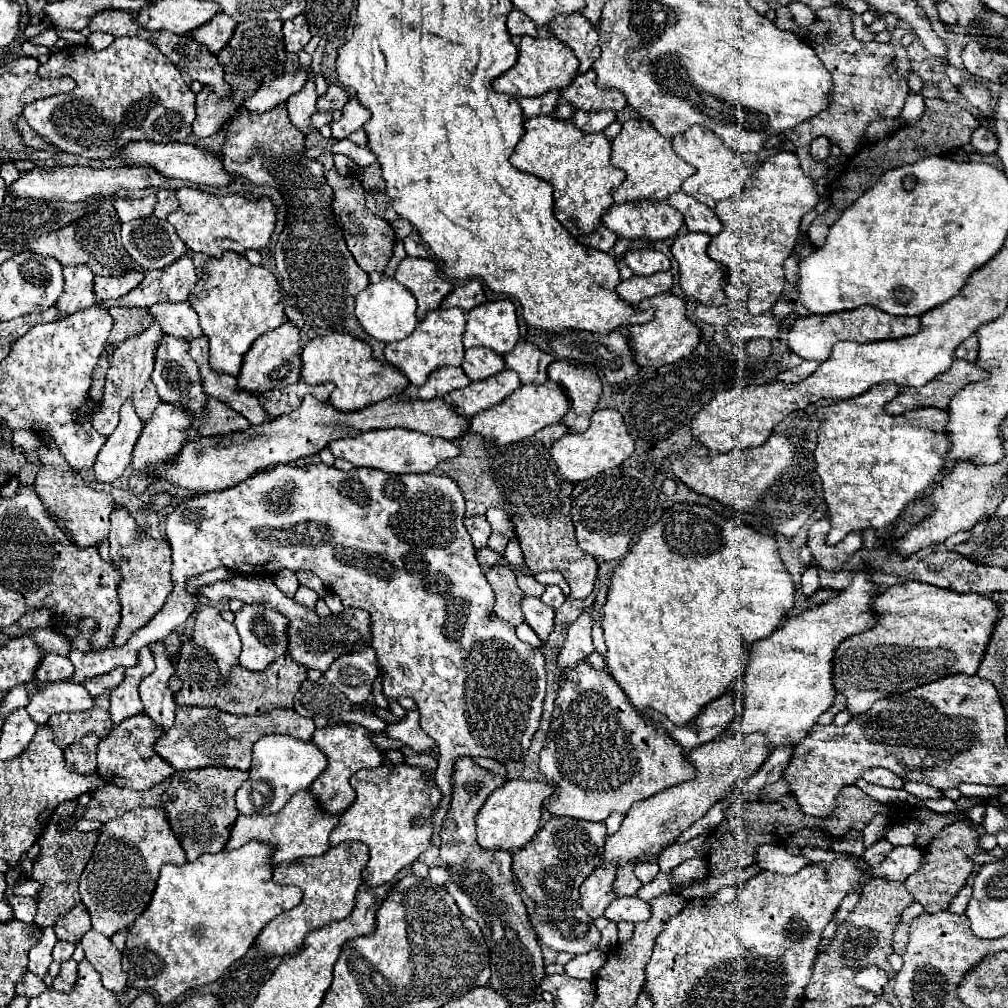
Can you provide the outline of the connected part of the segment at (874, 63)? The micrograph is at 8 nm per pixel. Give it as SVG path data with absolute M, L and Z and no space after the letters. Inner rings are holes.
M829 6L823 8L815 14L815 24L807 28L799 28L793 24L789 10L777 8L777 18L775 24L783 30L791 30L799 34L815 54L821 58L825 68L833 76L833 90L831 90L831 102L828 108L819 112L819 116L805 120L803 124L791 128L785 132L785 136L795 144L797 156L801 160L801 168L813 178L821 178L827 172L827 164L817 164L809 156L809 144L817 136L827 136L833 144L837 144L843 152L843 156L853 157L857 154L857 144L861 142L865 128L873 120L887 120L887 118L897 118L903 110L905 98L909 94L907 80L903 76L897 76L893 72L887 72L887 64L893 58L893 46L891 44L881 44L881 42L869 42L863 44L853 38L851 30L851 12L839 6Z

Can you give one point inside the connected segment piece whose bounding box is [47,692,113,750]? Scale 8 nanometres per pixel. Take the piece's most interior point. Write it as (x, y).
(67, 727)

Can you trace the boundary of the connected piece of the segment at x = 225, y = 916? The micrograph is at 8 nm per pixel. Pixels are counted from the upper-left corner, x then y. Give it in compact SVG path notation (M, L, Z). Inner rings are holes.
M253 840L231 852L203 854L195 862L185 862L183 866L165 864L149 906L129 928L127 948L121 956L123 970L129 974L127 986L149 990L161 1004L171 1004L189 990L215 982L253 946L255 936L269 920L295 908L301 902L303 892L297 886L277 886L271 882L273 870L269 864L269 852L271 848L267 844Z

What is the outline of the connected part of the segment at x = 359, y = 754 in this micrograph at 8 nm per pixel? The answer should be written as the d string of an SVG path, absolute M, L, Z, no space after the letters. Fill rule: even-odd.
M331 724L331 726L325 726L325 728L317 730L313 734L311 742L315 746L319 746L319 750L327 756L327 768L311 784L309 792L313 794L313 798L317 800L319 808L325 814L337 816L343 810L347 810L355 800L355 790L351 788L349 778L361 768L377 768L377 766L381 766L383 756L377 750L377 746L371 744L371 740L367 740L367 732L363 730L363 726L353 726L351 728L351 724Z

